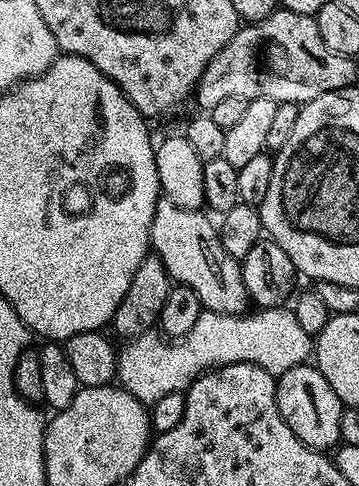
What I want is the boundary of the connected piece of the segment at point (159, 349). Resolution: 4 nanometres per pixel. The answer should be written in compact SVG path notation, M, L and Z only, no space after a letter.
M280 306L257 309L254 312L254 315L249 315L250 313L220 315L214 311L202 310L199 321L195 321L195 325L187 329L185 336L172 341L160 333L136 335L134 339L124 344L125 348L122 346L119 351L120 386L140 403L152 405L166 393L188 391L198 375L204 375L206 371L212 371L215 367L226 367L228 363L250 363L276 377L287 373L287 369L295 369L295 365L306 362L314 354L314 336L308 335L300 327L299 321L295 321L292 310Z

